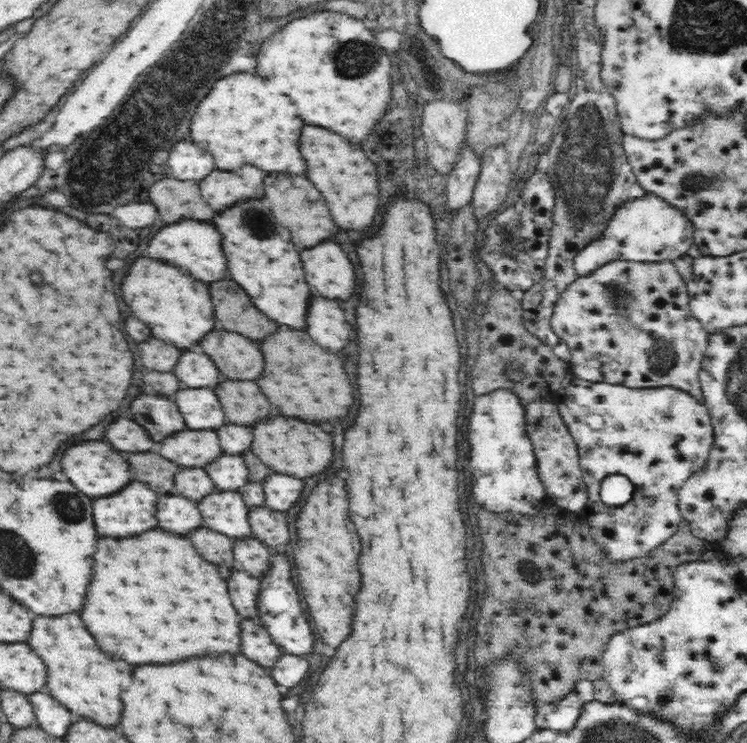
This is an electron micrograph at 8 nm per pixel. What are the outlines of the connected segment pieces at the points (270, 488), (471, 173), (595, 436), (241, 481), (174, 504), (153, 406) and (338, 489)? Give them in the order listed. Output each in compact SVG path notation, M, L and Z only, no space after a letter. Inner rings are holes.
M274 474L266 480L266 502L272 510L288 512L300 500L304 482L286 474Z
M468 145L462 146L460 162L445 179L447 195L446 208L452 212L460 212L472 202L476 180L481 171L480 157Z
M571 370L566 373L562 380L562 388L556 394L560 412L564 416L564 422L570 428L574 441L578 442L580 456L580 468L584 474L588 494L588 510L584 510L586 524L592 526L589 532L598 538L598 542L609 551L610 557L618 559L631 559L642 556L654 547L661 545L669 536L672 536L680 525L682 518L679 514L677 492L682 484L688 481L692 474L706 464L710 447L712 446L712 426L710 426L710 415L706 407L702 406L695 398L686 392L672 390L672 388L626 388L626 386L612 386L612 384L601 382L584 382ZM590 418L602 418L604 426L598 430L592 430ZM610 474L626 474L636 486L634 496L630 502L622 506L606 506L600 498L602 481ZM648 496L654 496L654 504L648 502Z
M222 456L206 472L218 491L238 491L250 481L248 466L240 456Z
M166 496L158 502L160 528L174 534L188 534L202 526L198 504L182 496Z
M140 396L130 404L132 418L144 426L156 442L166 440L168 436L186 430L184 416L178 410L176 402L170 402L160 396Z
M340 478L324 480L314 488L300 512L296 528L296 580L302 586L304 600L316 624L315 632L322 636L328 646L338 648L352 634L354 606L362 586L362 574L358 570L362 544L356 534L356 526L348 516L348 492Z

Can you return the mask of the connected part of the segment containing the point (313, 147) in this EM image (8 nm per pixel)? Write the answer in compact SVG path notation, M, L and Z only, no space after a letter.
M306 126L302 130L300 146L304 158L308 160L308 178L324 194L336 224L344 230L356 232L366 232L370 226L374 226L374 218L380 208L378 174L374 162L370 162L370 158L362 150L354 148L344 136L324 128Z

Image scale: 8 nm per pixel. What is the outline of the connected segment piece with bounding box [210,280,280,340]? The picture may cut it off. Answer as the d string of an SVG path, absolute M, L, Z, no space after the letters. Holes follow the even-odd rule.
M222 280L210 284L210 294L216 304L216 320L218 320L216 328L228 332L240 332L252 340L268 338L280 328L280 324L266 318L244 292L246 290L242 290L234 280ZM224 310L228 310L228 316L222 316Z

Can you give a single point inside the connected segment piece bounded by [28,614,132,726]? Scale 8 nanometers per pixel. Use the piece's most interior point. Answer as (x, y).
(88, 681)

